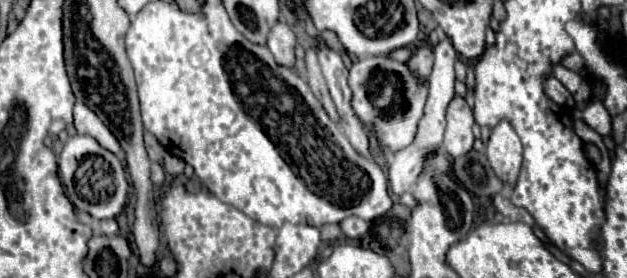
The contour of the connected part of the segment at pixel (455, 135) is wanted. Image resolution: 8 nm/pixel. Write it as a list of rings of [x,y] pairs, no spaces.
[[[456,96],[448,108],[448,124],[444,132],[444,150],[456,158],[472,150],[474,144],[474,116],[464,98]]]

